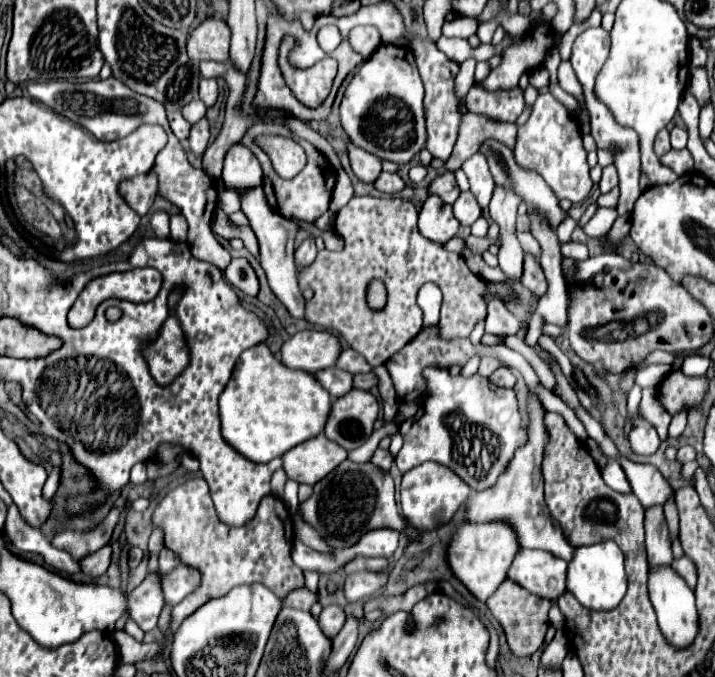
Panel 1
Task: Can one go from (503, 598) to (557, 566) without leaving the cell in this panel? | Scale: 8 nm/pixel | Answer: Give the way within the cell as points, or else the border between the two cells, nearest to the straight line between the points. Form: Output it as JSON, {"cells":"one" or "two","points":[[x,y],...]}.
{"cells":"two","points":[[506,579],[519,584],[526,591],[538,594],[552,601]]}

